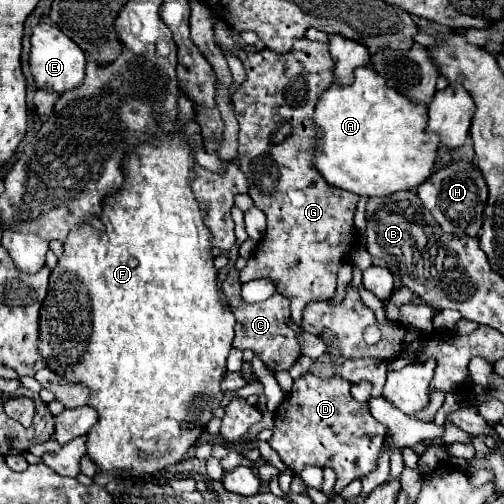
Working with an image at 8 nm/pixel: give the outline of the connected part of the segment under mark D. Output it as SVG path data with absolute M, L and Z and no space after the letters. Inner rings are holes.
M312 372L294 380L290 398L276 410L274 436L268 444L278 452L282 462L300 472L304 466L330 466L336 470L336 494L340 494L352 480L364 478L376 466L378 454L384 446L384 426L372 418L366 404L358 404L350 394L350 382L332 376L320 378Z

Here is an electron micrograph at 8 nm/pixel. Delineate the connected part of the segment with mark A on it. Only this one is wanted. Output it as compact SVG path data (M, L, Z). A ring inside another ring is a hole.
M356 68L352 84L334 82L318 98L314 168L330 186L368 198L416 188L432 174L440 146L436 136L424 132L426 120L426 108L416 108L404 96L396 96L372 68Z

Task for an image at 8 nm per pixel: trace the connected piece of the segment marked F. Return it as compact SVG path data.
M174 134L170 142L158 144L158 146L142 146L136 148L136 152L126 160L124 168L128 172L124 190L116 192L116 196L110 196L110 200L104 202L104 212L100 214L102 224L106 226L104 232L96 232L90 226L82 226L78 230L72 230L64 242L64 254L58 260L58 266L50 274L50 288L40 308L40 336L38 336L38 350L44 356L48 368L68 380L70 384L86 384L90 388L88 406L92 406L98 412L98 422L88 432L86 440L86 454L88 458L98 466L102 472L116 472L118 480L130 478L130 476L142 476L142 474L154 474L160 468L166 468L170 464L182 462L184 454L198 442L200 434L204 432L206 424L212 420L214 410L220 408L222 402L222 390L220 384L226 376L226 358L232 350L232 338L234 338L234 316L230 308L222 302L220 292L216 288L218 270L212 264L210 254L210 232L204 226L204 212L196 204L196 198L190 190L190 178L192 178L192 164L194 154L184 144L184 140Z

